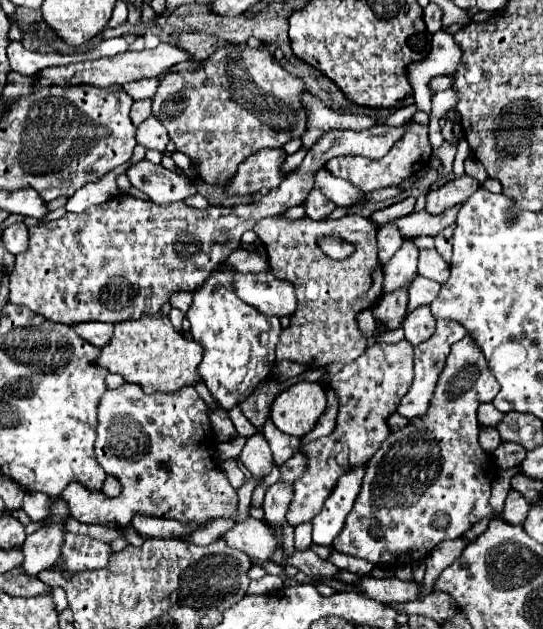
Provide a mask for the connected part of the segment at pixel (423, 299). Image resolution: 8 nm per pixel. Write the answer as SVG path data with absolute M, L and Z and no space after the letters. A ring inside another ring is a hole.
M417 276L411 286L409 286L409 304L407 304L407 314L413 312L415 308L419 306L427 306L431 304L437 294L441 290L441 284L435 282L435 280L429 280L429 278L423 278L423 276Z

